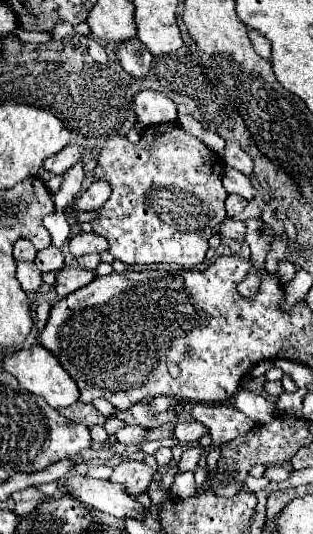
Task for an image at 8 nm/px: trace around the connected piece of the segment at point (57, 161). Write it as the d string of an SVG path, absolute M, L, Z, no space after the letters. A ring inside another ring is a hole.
M69 144L61 152L57 152L53 158L47 158L43 162L43 170L51 172L51 174L63 174L69 166L73 166L75 162L79 162L81 156L83 156L83 148Z

